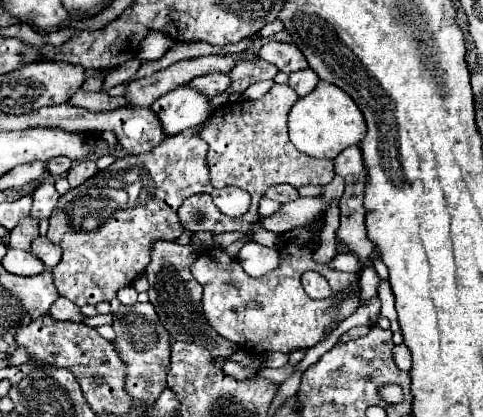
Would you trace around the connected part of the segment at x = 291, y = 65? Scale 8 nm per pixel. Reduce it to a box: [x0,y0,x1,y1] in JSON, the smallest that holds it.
[259,42,309,74]

